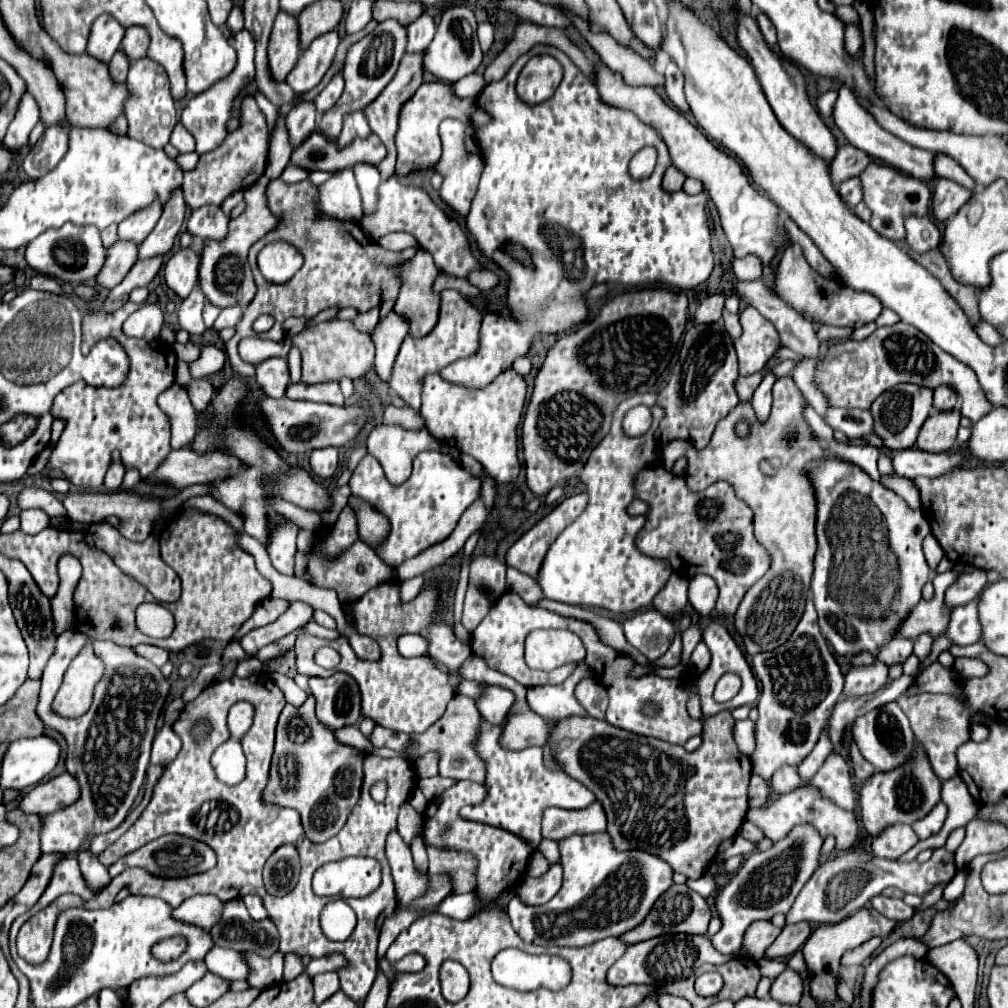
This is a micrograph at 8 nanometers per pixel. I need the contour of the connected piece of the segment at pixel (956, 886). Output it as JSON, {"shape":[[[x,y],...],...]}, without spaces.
{"shape":[[[959,872],[959,874],[953,878],[953,882],[945,886],[945,892],[943,892],[943,900],[945,900],[945,902],[953,902],[955,898],[961,896],[961,892],[963,892],[961,882],[965,882],[965,872]]]}

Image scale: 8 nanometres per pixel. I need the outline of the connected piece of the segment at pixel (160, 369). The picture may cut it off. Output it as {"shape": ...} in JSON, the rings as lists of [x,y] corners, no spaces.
{"shape":[[[127,302],[115,314],[99,312],[83,316],[82,353],[89,353],[91,346],[99,340],[113,338],[125,348],[129,356],[129,374],[127,380],[117,388],[95,388],[80,380],[55,396],[51,414],[53,418],[61,418],[65,422],[65,428],[49,456],[45,472],[59,470],[75,486],[91,490],[101,488],[105,472],[111,464],[113,450],[121,450],[121,464],[125,466],[125,470],[137,468],[141,478],[147,478],[171,452],[171,422],[167,414],[159,410],[157,396],[163,390],[171,388],[171,384],[175,382],[177,358],[173,346],[163,340],[135,340],[127,338],[121,332],[127,316],[131,316],[139,308],[141,304]]]}

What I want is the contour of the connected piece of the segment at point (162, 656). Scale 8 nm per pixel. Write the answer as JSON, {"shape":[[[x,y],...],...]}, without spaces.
{"shape":[[[143,644],[143,646],[137,646],[135,650],[137,650],[137,654],[141,654],[143,658],[147,658],[149,662],[153,662],[159,668],[169,660],[169,652],[159,648],[159,646],[147,646],[147,644]]]}

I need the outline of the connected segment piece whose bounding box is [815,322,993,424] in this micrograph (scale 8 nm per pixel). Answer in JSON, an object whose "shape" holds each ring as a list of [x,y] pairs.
{"shape":[[[899,322],[895,326],[877,328],[865,340],[845,340],[829,344],[825,356],[819,360],[815,370],[817,388],[829,398],[833,408],[869,408],[871,402],[895,384],[911,382],[935,390],[937,386],[949,386],[959,396],[959,412],[975,424],[979,418],[989,414],[993,408],[987,402],[975,372],[955,360],[951,354],[935,346],[925,334],[919,334],[913,326]]]}

